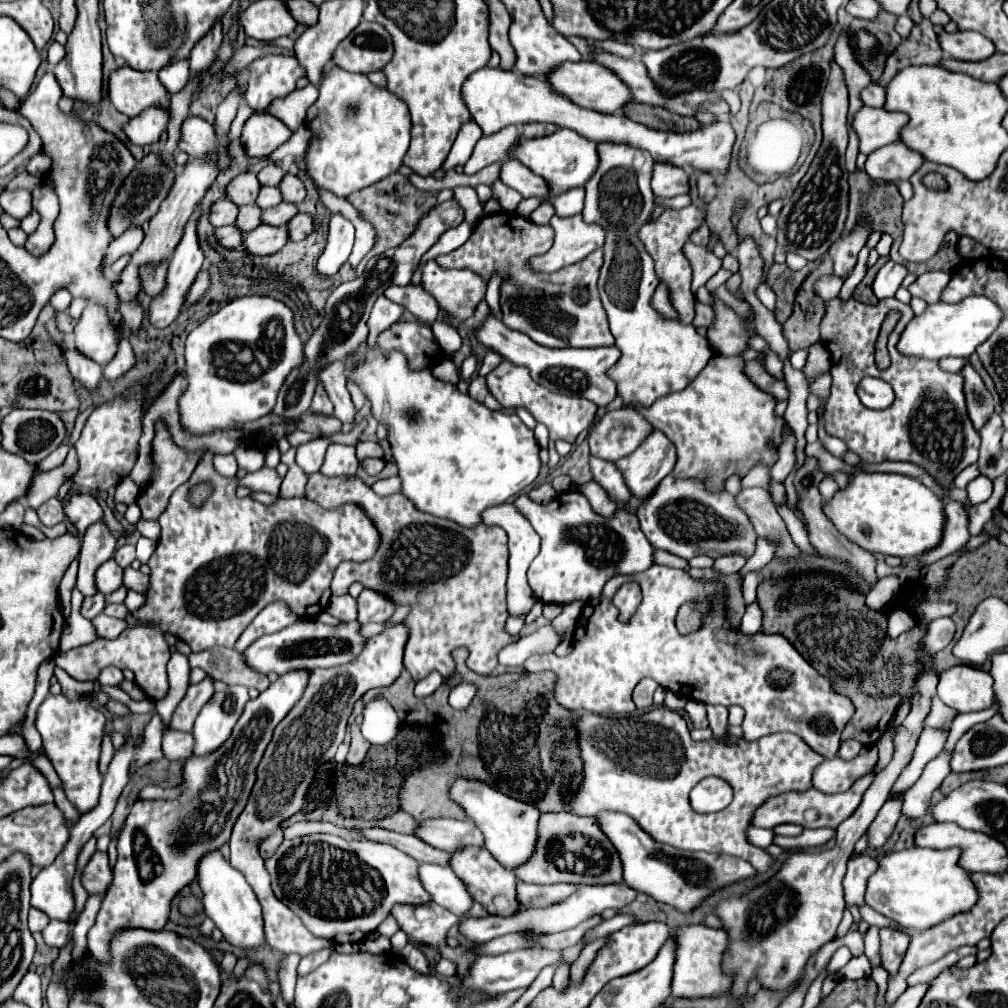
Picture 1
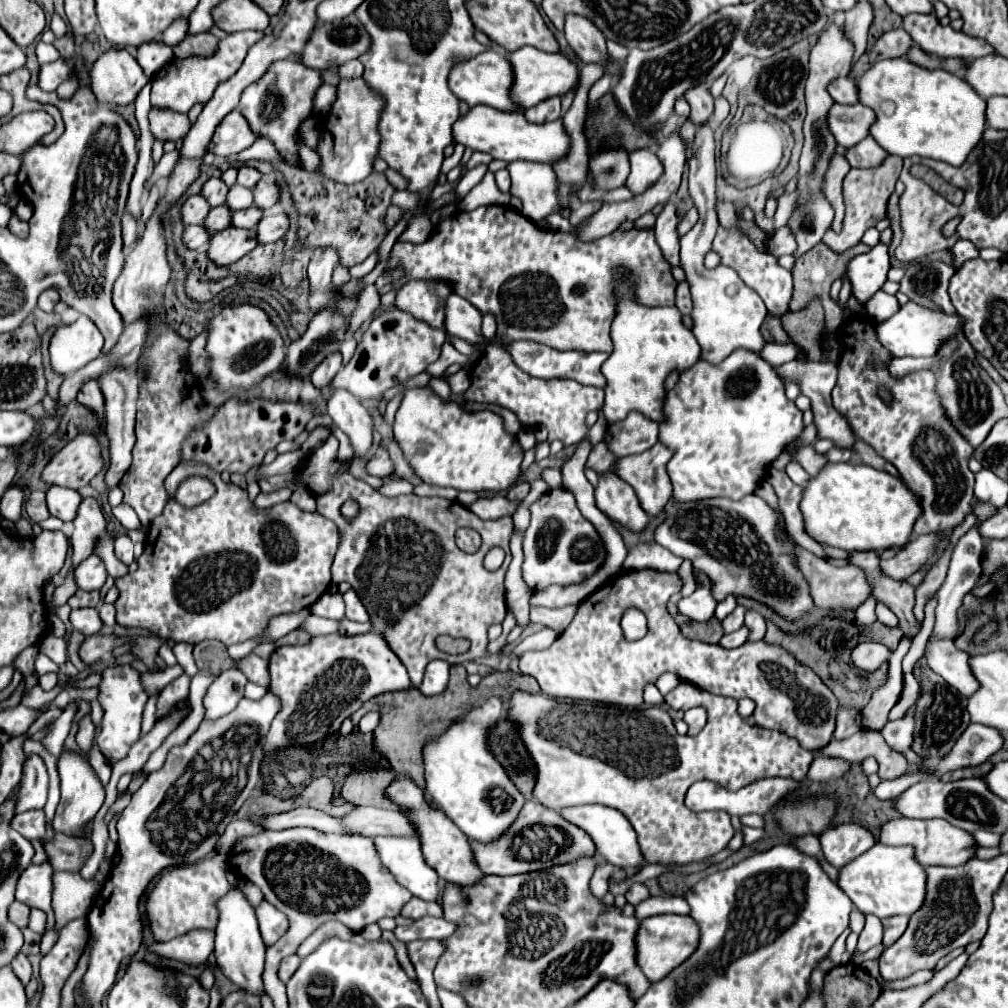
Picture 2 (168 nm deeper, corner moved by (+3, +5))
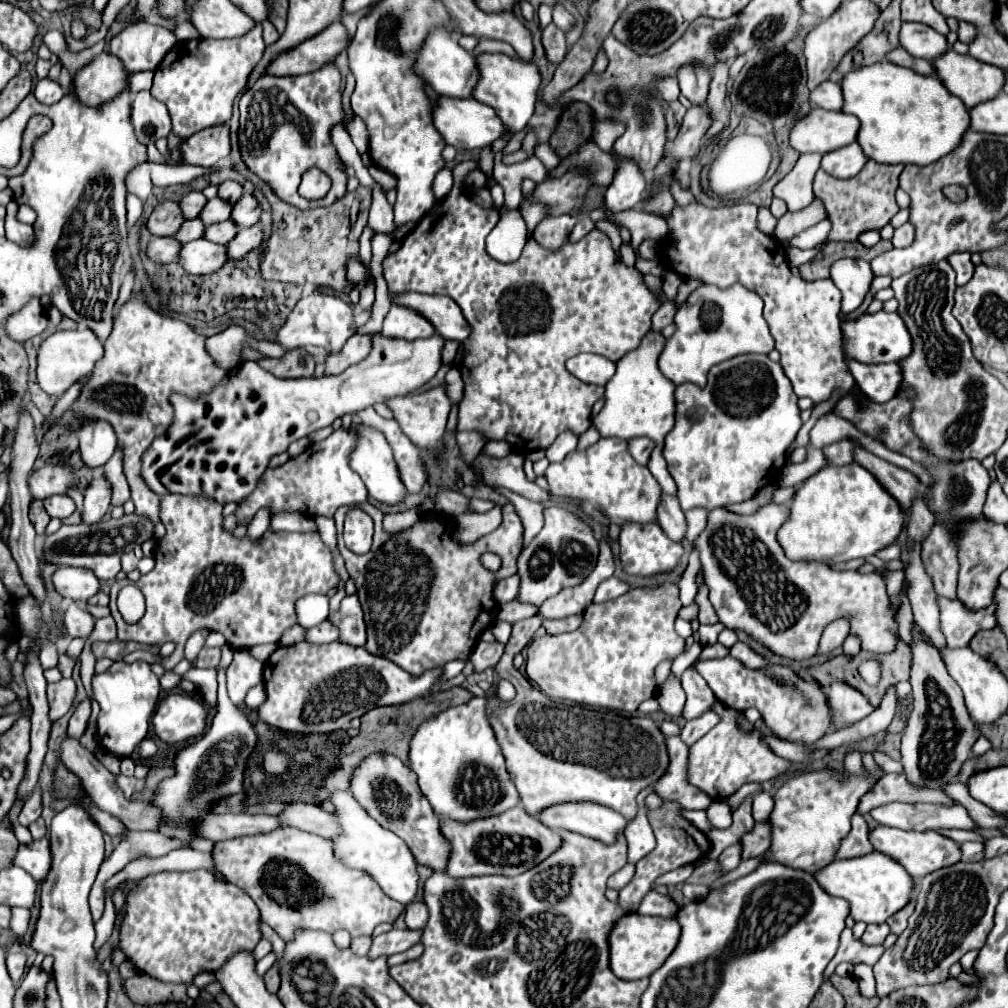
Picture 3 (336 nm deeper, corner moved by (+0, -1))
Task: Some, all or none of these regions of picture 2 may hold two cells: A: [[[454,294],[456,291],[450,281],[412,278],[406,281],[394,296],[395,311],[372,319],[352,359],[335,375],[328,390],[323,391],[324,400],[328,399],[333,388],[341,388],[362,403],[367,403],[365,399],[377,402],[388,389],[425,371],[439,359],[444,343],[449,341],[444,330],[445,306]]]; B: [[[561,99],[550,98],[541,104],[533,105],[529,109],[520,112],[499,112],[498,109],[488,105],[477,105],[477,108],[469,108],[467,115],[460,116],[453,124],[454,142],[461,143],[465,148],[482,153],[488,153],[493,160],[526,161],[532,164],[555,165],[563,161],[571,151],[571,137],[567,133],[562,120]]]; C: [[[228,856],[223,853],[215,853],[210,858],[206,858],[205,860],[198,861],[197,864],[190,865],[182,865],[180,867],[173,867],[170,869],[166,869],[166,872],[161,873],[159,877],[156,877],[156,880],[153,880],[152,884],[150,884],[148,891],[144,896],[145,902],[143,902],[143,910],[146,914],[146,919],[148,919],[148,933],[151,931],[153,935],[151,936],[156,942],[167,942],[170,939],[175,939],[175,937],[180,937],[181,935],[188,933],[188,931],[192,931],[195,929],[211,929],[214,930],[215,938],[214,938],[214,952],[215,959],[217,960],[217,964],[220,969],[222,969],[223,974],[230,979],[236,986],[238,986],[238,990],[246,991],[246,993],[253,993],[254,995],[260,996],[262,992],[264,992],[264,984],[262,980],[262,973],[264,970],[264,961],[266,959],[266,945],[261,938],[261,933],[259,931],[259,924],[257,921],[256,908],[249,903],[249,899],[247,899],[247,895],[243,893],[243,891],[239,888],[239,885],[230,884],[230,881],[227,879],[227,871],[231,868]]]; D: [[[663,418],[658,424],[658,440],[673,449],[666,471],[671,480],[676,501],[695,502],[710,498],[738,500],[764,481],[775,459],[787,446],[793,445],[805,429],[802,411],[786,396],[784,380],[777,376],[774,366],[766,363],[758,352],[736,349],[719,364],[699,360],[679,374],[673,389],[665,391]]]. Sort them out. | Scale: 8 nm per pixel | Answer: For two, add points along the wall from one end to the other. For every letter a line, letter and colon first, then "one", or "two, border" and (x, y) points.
A: two, border (395, 308), (411, 312), (428, 324), (443, 328)
B: two, border (523, 111), (523, 116), (534, 123), (543, 123), (561, 118)
C: two, border (230, 884), (226, 891), (215, 901), (214, 907), (217, 919), (214, 929)
D: one

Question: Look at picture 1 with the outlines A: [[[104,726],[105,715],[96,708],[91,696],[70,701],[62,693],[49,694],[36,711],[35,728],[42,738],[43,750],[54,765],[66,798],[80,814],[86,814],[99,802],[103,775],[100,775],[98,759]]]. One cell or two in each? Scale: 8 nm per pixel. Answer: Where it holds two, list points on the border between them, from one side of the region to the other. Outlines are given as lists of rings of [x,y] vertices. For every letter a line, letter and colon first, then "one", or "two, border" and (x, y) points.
A: one

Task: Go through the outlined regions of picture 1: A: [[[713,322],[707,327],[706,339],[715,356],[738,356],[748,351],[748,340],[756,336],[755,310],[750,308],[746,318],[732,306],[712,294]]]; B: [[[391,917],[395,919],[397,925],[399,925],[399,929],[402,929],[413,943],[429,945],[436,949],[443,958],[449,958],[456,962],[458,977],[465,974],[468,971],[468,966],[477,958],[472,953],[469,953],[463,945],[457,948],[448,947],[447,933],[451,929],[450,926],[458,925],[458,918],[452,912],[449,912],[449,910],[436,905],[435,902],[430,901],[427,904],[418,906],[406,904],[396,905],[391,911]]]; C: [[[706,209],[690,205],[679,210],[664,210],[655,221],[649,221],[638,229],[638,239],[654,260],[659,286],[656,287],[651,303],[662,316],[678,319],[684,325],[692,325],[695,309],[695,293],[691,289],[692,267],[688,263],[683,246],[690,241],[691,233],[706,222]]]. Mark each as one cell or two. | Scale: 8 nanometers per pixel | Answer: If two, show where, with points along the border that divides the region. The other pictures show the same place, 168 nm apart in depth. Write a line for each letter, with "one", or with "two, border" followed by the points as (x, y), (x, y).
A: one
B: one
C: two, border (659, 283), (667, 290), (667, 296), (677, 318)

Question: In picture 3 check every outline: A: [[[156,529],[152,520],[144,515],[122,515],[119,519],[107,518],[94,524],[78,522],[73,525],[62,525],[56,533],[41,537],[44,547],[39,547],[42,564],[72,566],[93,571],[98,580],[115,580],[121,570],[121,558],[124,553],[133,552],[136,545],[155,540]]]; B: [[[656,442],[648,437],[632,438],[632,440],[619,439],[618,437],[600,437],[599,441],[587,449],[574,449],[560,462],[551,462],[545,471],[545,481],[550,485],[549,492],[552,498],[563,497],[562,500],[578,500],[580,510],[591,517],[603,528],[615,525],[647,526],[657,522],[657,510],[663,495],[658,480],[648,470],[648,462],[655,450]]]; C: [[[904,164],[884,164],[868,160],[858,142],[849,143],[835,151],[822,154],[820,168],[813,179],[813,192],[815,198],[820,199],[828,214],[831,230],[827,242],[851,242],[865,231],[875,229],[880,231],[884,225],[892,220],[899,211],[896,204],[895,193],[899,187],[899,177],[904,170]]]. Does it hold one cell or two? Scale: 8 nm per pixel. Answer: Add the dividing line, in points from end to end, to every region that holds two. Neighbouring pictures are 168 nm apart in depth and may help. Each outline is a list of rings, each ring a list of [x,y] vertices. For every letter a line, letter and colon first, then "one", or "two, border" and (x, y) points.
A: one
B: two, border (629, 440), (628, 450), (631, 456), (637, 462), (646, 466)
C: two, border (869, 161), (859, 171), (847, 178), (838, 178), (827, 174), (822, 169), (819, 170)

